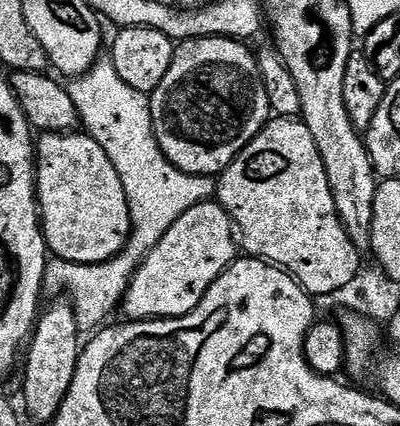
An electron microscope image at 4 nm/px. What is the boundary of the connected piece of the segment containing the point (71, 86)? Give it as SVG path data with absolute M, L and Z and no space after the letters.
M98 60L84 77L70 80L67 88L84 132L93 137L95 143L107 151L107 159L111 159L123 183L133 220L133 232L129 234L128 244L111 260L98 265L76 265L70 261L53 259L45 266L44 296L57 299L61 292L65 292L70 297L68 300L77 317L78 330L97 331L108 322L105 320L116 309L118 312L122 308L129 283L145 262L145 257L184 213L216 194L217 181L213 177L195 177L191 173L184 173L166 159L153 129L150 98L135 91L135 87L123 83L112 60Z

